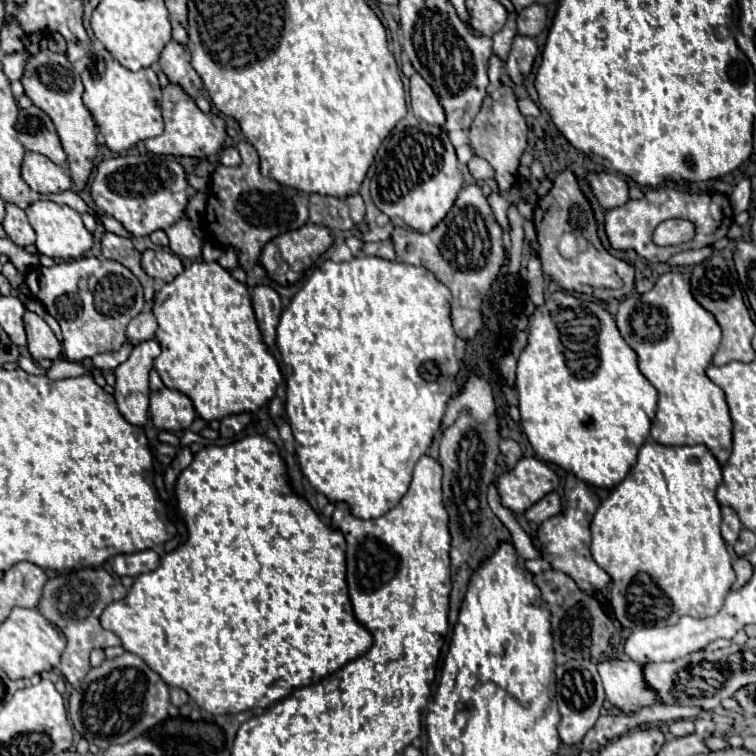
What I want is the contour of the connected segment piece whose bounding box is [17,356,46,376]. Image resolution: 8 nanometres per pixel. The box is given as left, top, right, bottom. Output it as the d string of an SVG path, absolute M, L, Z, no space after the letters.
M20 356L17 361L17 364L21 369L31 375L46 375L46 370L40 368L37 365L36 361L33 360L31 357Z

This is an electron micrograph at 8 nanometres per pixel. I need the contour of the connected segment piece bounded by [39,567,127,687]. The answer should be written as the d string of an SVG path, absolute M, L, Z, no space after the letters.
M87 567L87 569L69 571L69 573L57 575L45 583L39 611L43 617L47 617L51 623L55 623L67 637L67 649L63 651L59 669L73 687L77 687L79 681L89 671L89 653L95 647L105 649L105 647L121 645L121 641L115 633L101 627L99 617L111 601L121 601L125 595L127 595L125 587L101 567L99 569Z

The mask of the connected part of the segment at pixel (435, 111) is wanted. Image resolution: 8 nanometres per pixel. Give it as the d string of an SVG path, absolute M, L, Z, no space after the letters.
M419 73L411 75L411 107L415 117L425 119L427 123L433 123L433 125L445 123L445 113L443 113L443 107L439 105L439 99L435 97L427 81L419 77Z

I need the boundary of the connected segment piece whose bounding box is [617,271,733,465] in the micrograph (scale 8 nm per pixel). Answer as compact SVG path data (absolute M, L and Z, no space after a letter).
M669 271L663 273L645 295L629 295L619 305L617 327L639 355L641 373L659 391L651 437L663 445L703 443L711 449L715 459L725 465L731 457L733 423L723 389L705 375L719 347L721 327L715 317L695 301L689 279Z

